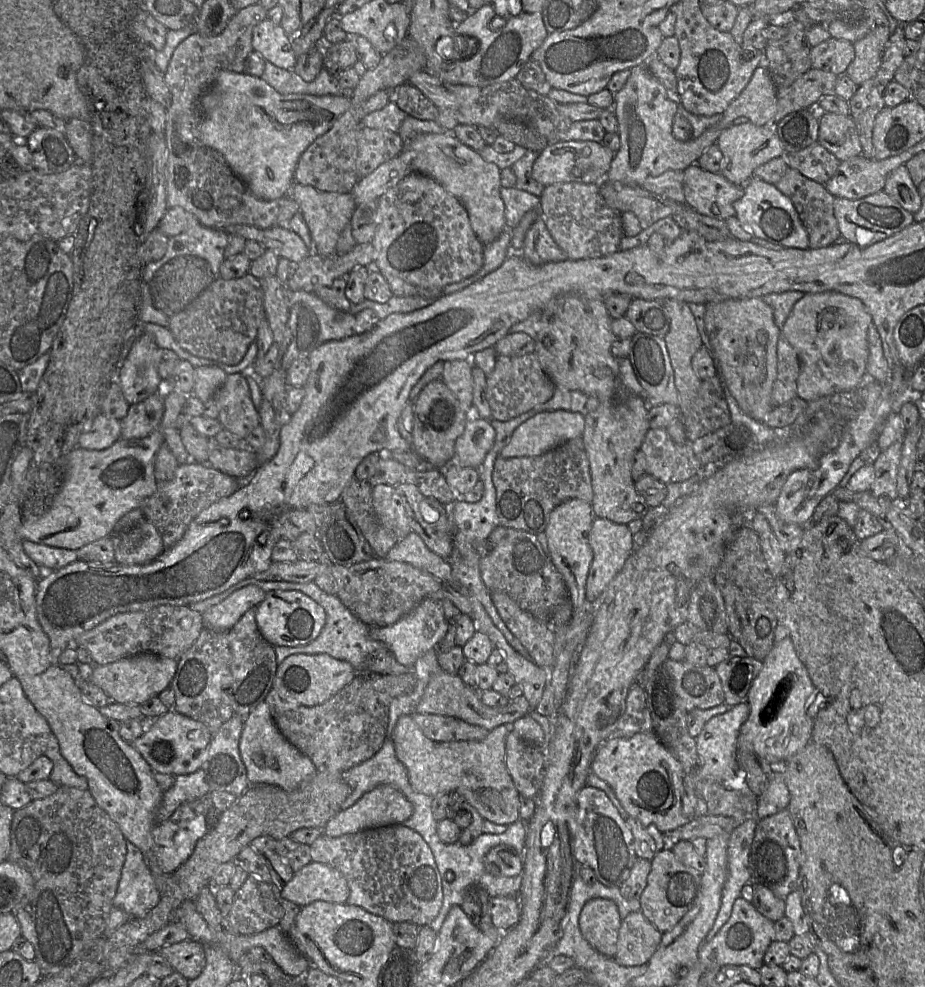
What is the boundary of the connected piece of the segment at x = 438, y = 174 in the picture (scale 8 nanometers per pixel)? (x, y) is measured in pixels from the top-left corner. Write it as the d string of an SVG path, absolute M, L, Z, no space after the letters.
M449 132L420 134L405 143L411 151L410 171L426 175L457 198L467 211L477 238L485 246L494 242L506 228L505 204L500 195L500 168L483 160Z

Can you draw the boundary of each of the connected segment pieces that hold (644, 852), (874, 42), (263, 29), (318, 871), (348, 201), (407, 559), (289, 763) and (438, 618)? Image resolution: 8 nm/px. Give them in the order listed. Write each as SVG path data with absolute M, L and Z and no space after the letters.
M623 808L617 810L632 832L637 858L651 860L659 851L668 847L663 833L654 825L643 826L638 820L627 815Z
M870 32L853 45L855 57L848 66L846 74L855 84L861 85L876 75L885 48L880 46L876 36Z
M268 18L253 29L252 46L254 52L259 53L264 60L279 68L292 71L298 57L292 50L291 42L292 38L282 26Z
M310 862L308 865L294 873L290 881L280 889L282 898L289 900L299 907L306 906L315 901L332 903L347 903L350 888L345 876L336 868L319 862Z
M293 183L287 194L299 205L299 212L305 220L311 240L312 253L321 257L330 257L336 254L336 244L342 229L350 222L355 208L351 193L336 193L320 191L312 186Z
M414 532L398 540L385 559L408 563L442 581L453 583L448 561L431 551Z
M266 702L260 703L244 719L239 750L246 767L247 778L252 786L271 784L286 791L293 791L317 771L312 760L291 744L279 731Z
M427 598L394 624L370 626L369 635L372 639L384 643L398 663L411 666L423 653L435 647L445 634L447 627L448 620L445 618L440 601Z

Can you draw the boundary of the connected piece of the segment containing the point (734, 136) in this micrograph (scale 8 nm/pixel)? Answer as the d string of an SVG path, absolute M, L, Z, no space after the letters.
M749 122L732 125L720 134L716 145L723 155L719 173L735 185L744 186L758 166L773 158L785 155L775 129L775 123L763 126Z

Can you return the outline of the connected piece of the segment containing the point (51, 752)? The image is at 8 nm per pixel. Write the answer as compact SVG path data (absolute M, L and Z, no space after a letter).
M51 734L44 752L44 756L53 763L53 768L48 778L49 781L60 787L74 787L81 790L88 789L86 778L75 773L71 765L61 755L57 738Z

